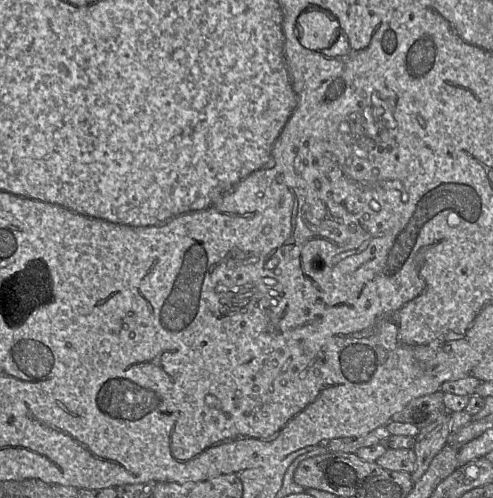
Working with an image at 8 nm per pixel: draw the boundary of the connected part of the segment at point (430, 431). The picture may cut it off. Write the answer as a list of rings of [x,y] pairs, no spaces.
[[[450,414],[438,418],[433,423],[420,429],[414,438],[412,450],[416,456],[415,469],[411,473],[412,480],[417,482],[428,469],[433,458],[448,443],[450,437]]]

